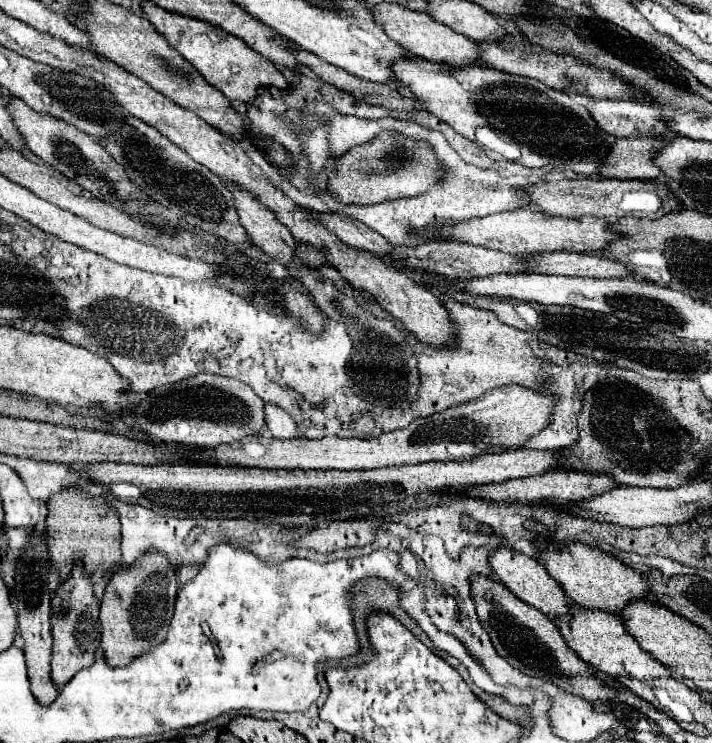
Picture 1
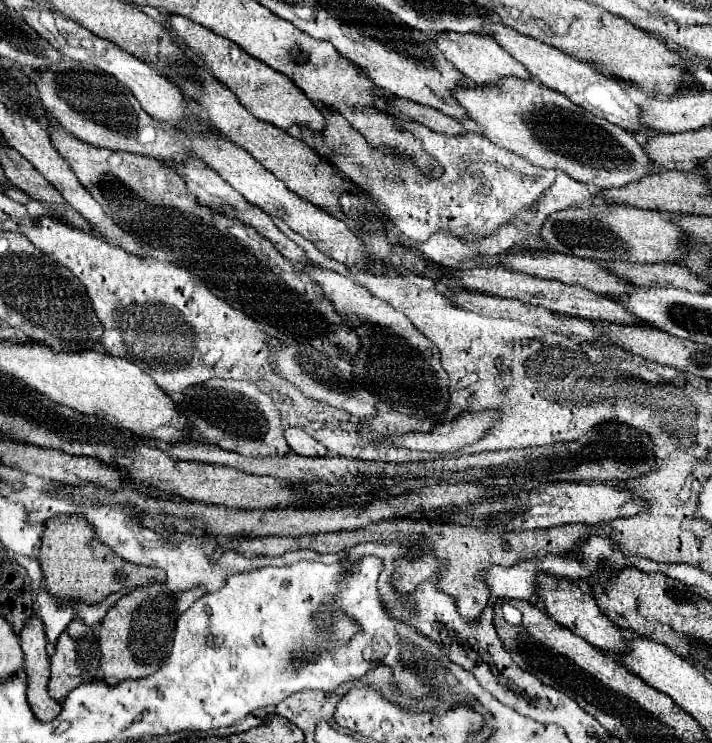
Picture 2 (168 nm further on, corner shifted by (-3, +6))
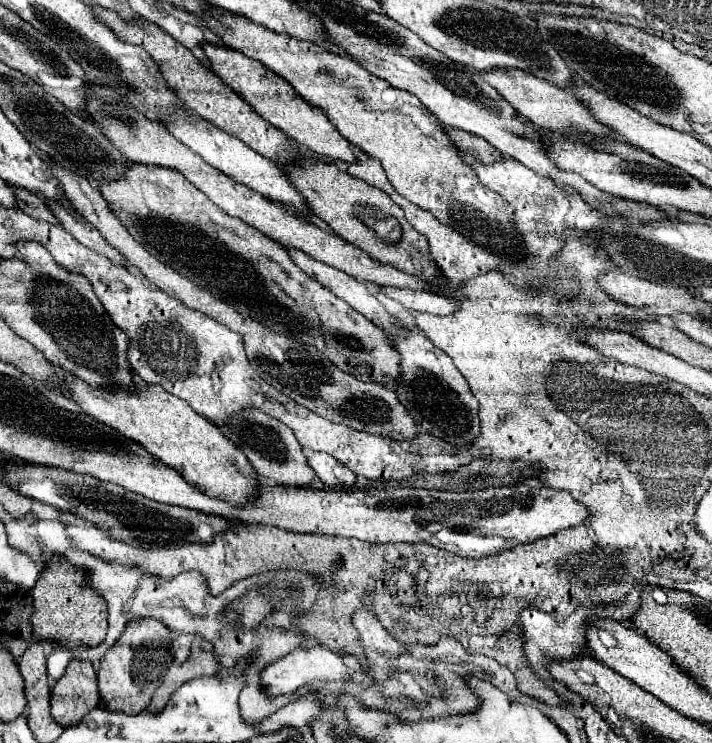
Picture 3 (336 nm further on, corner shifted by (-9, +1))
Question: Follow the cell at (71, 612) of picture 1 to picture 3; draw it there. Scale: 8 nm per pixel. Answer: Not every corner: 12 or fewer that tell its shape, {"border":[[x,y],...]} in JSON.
{"border":[[70,661],[52,689],[52,717],[80,723],[98,705],[92,663]]}

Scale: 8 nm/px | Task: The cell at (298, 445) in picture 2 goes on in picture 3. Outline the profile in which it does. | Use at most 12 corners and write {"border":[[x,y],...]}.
{"border":[[310,451],[308,465],[330,487],[354,489],[356,475],[332,455]]}

